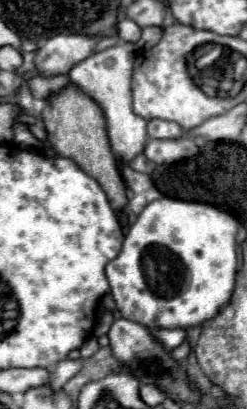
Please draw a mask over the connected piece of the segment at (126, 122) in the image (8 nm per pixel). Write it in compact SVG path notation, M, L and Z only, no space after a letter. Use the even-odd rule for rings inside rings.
M158 27L144 29L144 35L138 43L120 43L110 49L104 49L92 57L80 61L68 73L72 85L76 85L82 93L86 93L90 99L94 99L100 105L100 109L106 117L106 129L108 129L108 139L110 139L112 151L120 157L122 163L130 163L136 155L140 155L144 151L144 145L148 139L146 121L132 111L130 79L132 79L134 51L138 51L140 47L152 47L160 35L162 35L162 29L158 29Z

